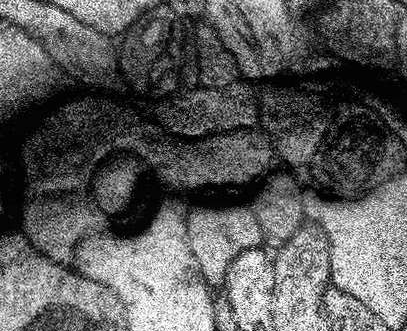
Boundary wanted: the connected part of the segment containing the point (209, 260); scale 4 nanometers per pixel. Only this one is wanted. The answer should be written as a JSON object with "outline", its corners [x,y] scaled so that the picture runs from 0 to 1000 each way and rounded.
{"outline":[[[491,625],[457,662],[457,731],[491,816],[491,834],[514,870],[548,858],[560,816],[595,764],[627,758],[641,743],[639,695],[624,644],[600,625]]]}

